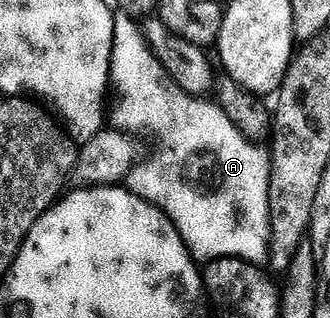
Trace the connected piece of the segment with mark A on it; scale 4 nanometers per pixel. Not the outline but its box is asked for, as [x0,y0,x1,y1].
[108,16,270,263]

